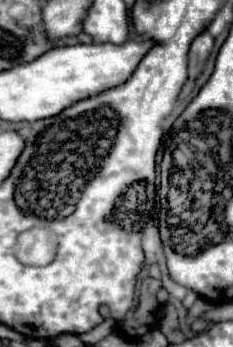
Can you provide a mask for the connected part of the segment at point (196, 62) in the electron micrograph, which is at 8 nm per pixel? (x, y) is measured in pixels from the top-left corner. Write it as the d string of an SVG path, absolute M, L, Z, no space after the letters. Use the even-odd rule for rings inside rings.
M209 30L201 32L189 48L189 78L197 78L205 66L205 60L209 56L209 52L213 50L213 36L209 34Z

